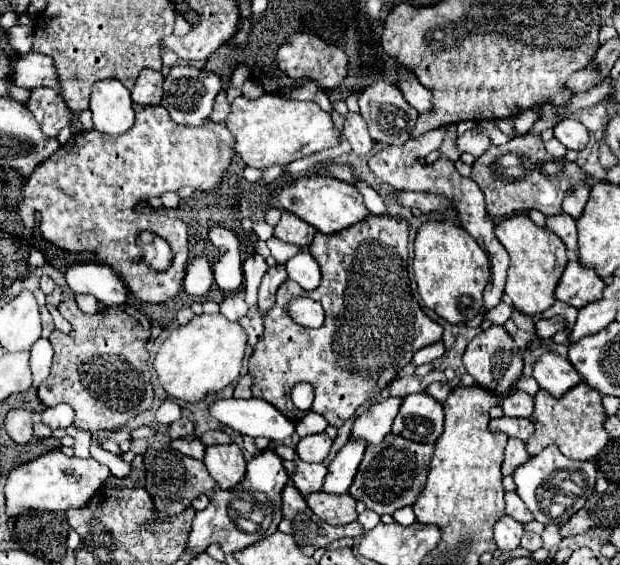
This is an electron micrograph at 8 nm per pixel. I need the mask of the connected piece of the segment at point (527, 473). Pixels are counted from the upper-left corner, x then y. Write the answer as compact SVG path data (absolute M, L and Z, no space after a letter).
M555 444L547 446L543 452L539 452L537 456L531 456L525 464L517 466L515 472L513 472L513 478L515 478L515 484L517 484L517 494L520 498L523 498L523 502L527 504L527 508L535 514L537 520L541 522L549 522L553 520L551 516L547 516L547 512L543 512L539 508L539 502L537 502L537 494L535 490L559 468L567 468L567 470L583 470L583 468L589 468L587 462L577 462L577 460L571 460L567 456L563 456L559 452L559 448L555 448Z

